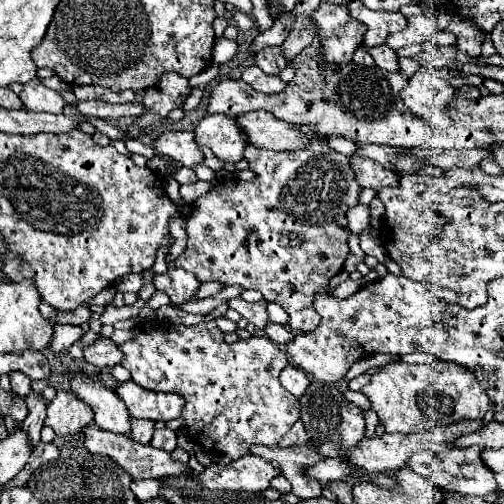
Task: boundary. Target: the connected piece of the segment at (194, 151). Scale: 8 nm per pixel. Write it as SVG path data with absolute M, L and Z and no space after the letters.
M165 131L155 139L155 149L165 151L183 167L193 167L205 161L203 153L199 151L193 133L189 131Z

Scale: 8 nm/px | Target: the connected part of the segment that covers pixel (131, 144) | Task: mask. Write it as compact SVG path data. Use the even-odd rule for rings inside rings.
M129 139L127 143L127 149L131 151L131 153L137 153L137 155L143 155L143 157L147 157L147 159L151 159L155 153L153 153L153 149L149 147L149 145L145 145L143 141L139 141L139 139Z

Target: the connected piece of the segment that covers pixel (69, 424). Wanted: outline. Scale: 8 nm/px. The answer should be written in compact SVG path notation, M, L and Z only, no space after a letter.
M57 391L55 399L47 407L45 425L51 427L59 437L73 435L93 421L93 409L77 399L69 391Z

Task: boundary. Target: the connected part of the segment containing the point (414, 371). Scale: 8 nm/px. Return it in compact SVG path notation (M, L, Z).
M441 359L431 365L391 361L381 371L371 375L371 381L361 389L361 393L371 401L385 433L417 433L431 429L445 419L449 423L461 419L483 419L489 405L485 389L479 385L471 369Z

